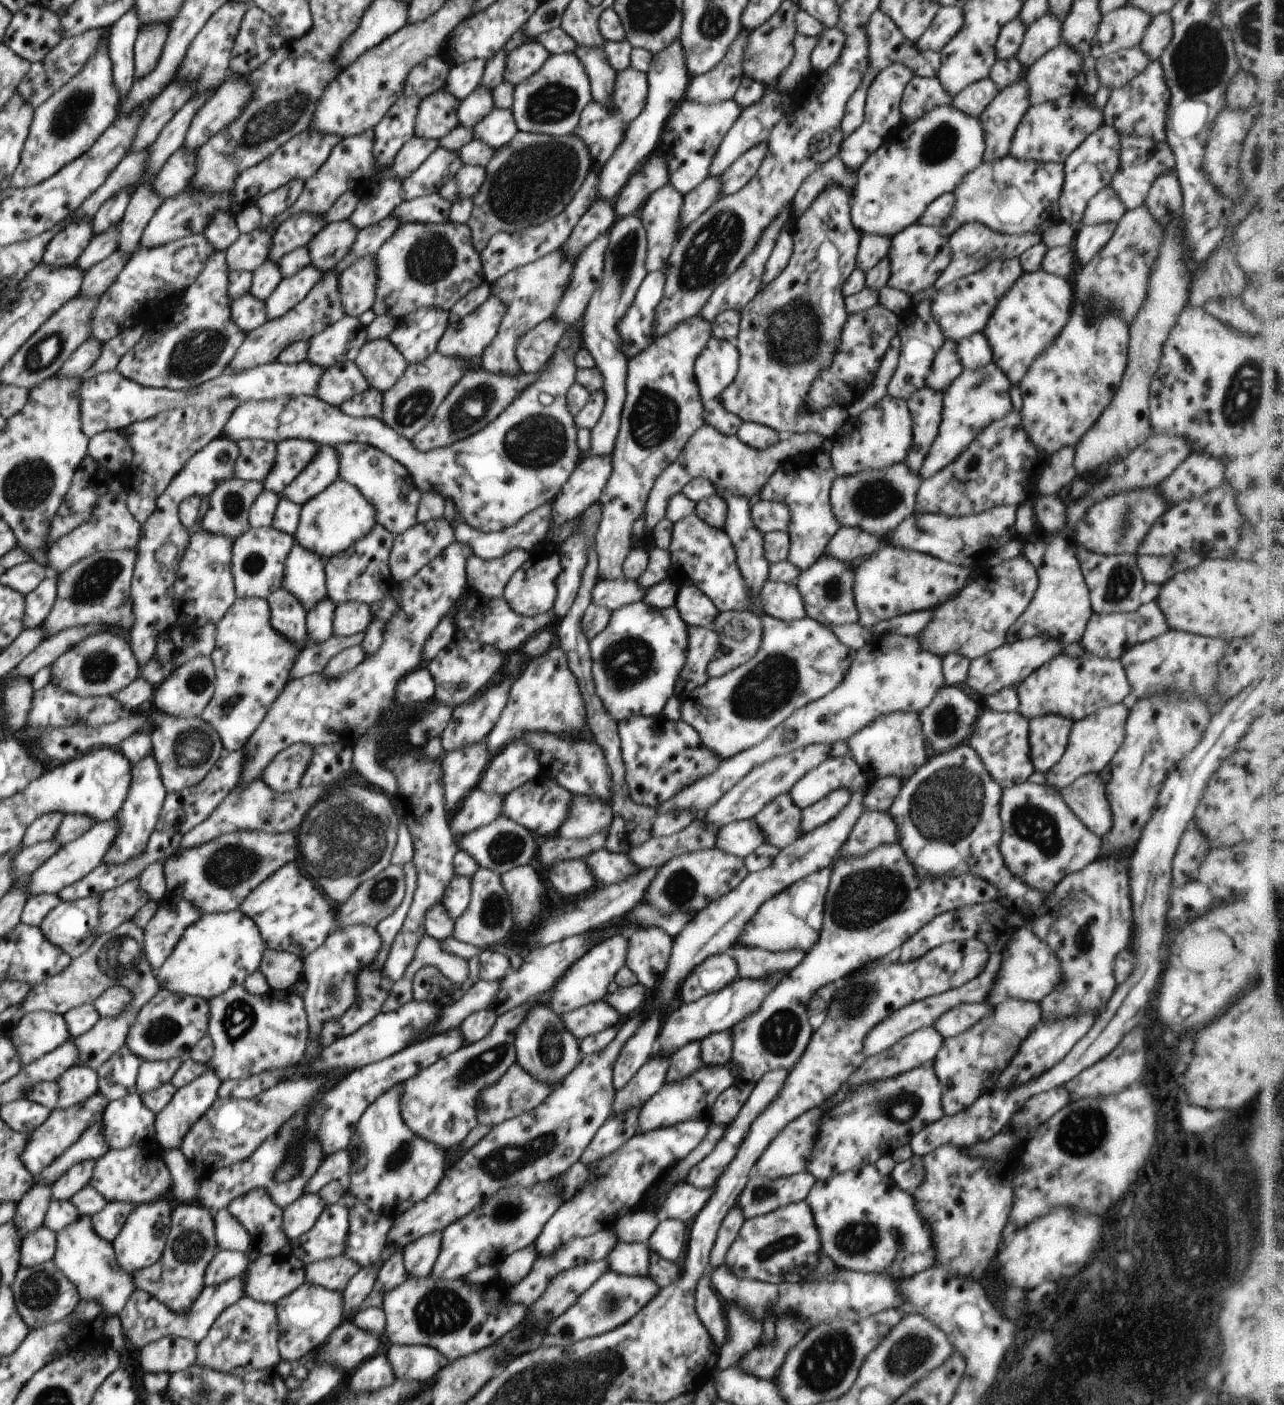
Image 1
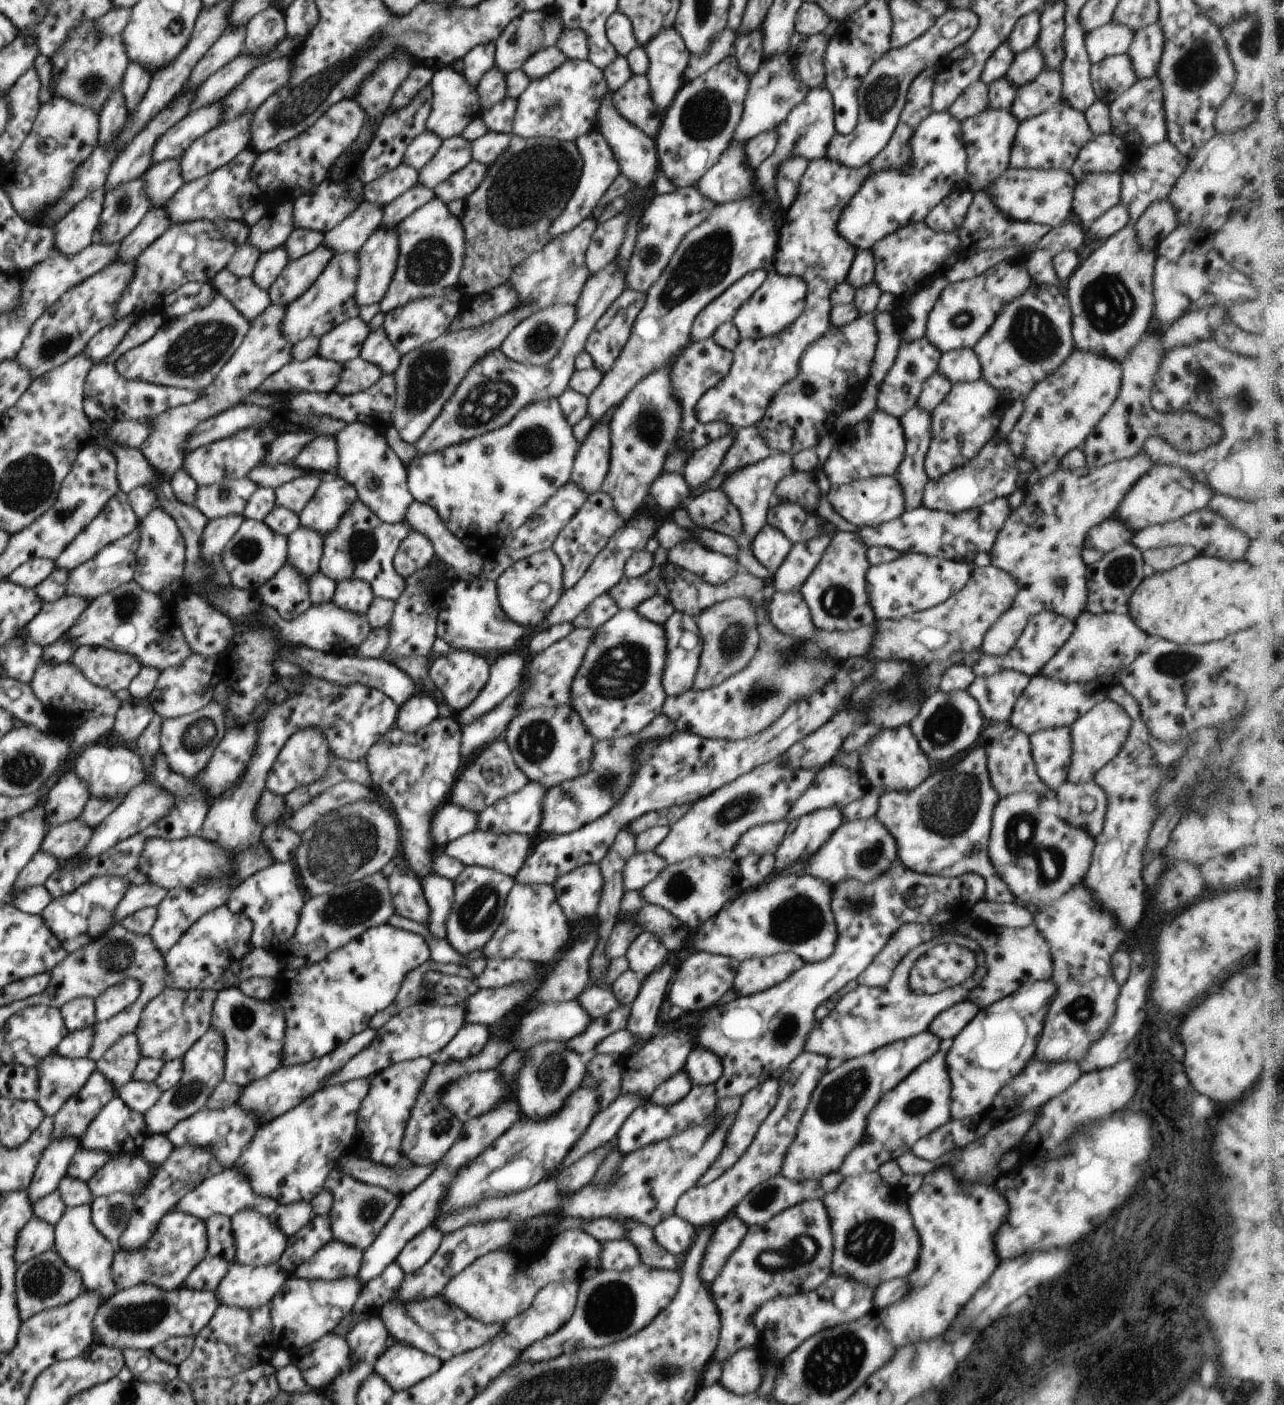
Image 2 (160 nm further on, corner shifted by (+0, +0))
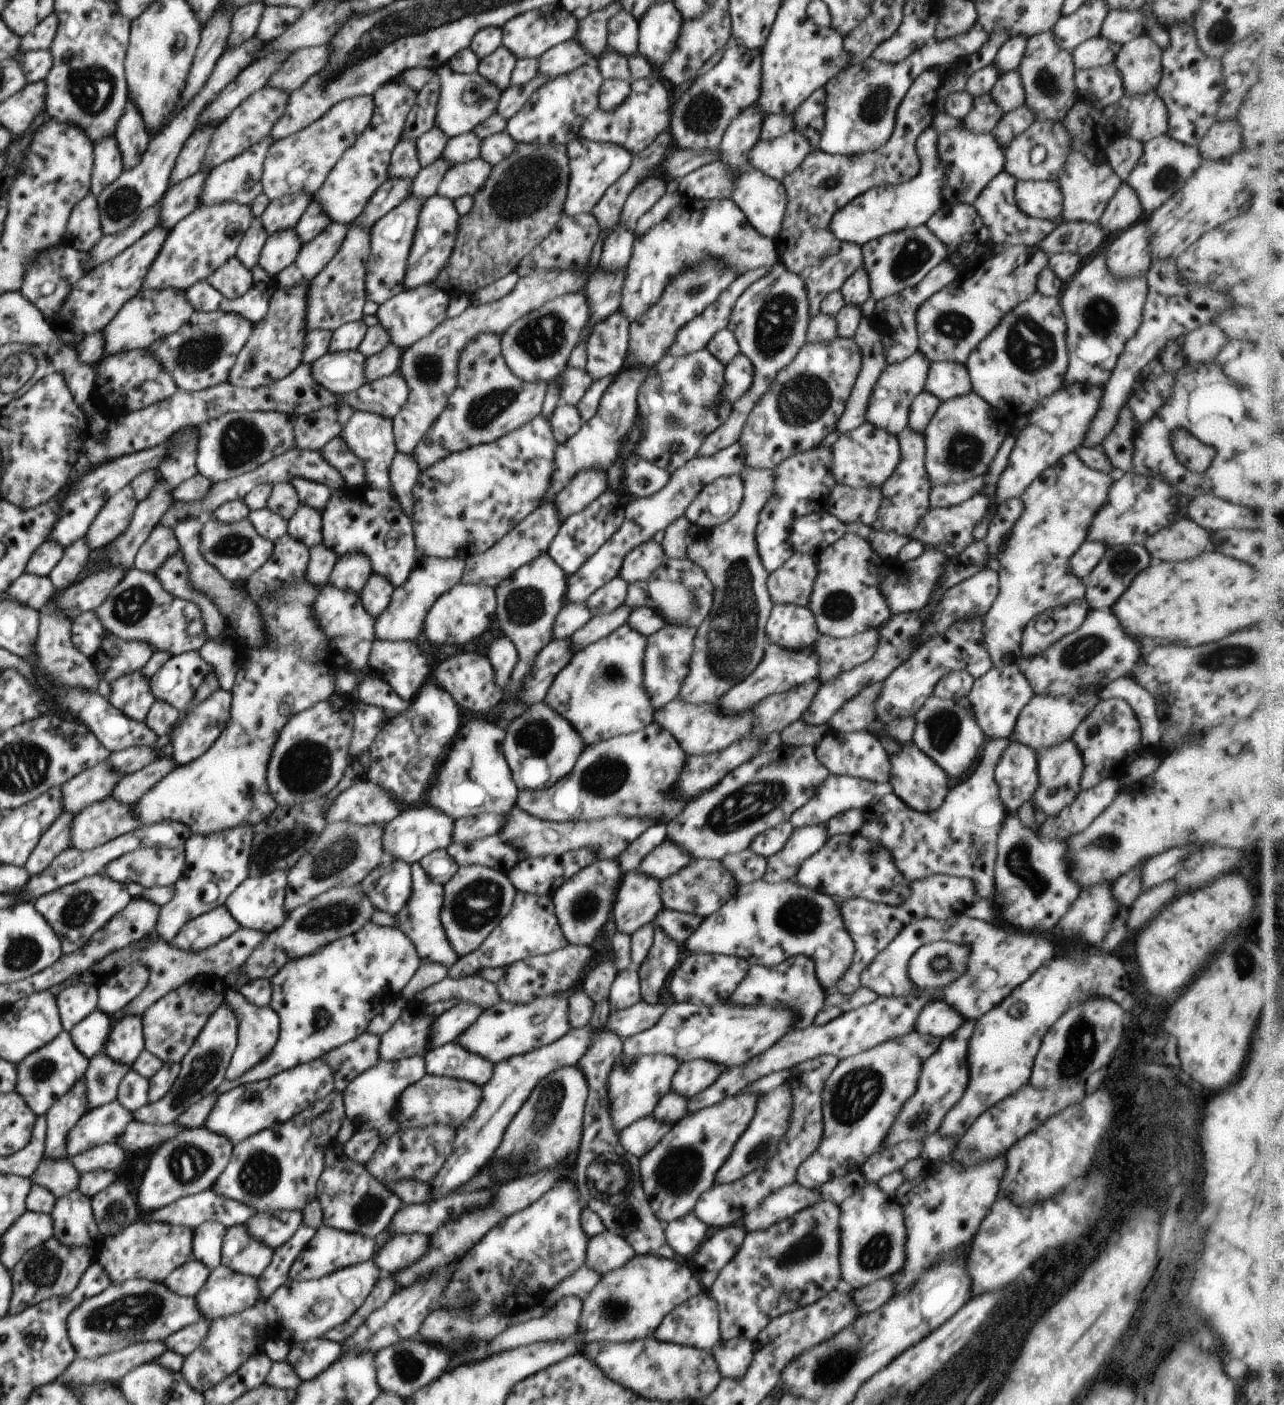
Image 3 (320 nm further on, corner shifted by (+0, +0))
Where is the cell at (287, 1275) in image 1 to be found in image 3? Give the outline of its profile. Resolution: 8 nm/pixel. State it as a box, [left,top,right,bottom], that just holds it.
[194,1265,259,1321]

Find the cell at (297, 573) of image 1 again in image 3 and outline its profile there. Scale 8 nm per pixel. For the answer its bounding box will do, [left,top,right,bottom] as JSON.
[287,503,323,550]

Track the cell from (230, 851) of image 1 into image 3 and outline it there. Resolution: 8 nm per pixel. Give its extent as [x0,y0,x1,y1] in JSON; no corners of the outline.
[100,845,184,889]

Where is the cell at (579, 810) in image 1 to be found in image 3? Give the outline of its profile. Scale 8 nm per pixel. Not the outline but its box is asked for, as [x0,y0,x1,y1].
[515,721,689,826]

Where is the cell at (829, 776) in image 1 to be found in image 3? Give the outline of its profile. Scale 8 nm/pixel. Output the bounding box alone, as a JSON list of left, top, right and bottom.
[789,775,876,829]

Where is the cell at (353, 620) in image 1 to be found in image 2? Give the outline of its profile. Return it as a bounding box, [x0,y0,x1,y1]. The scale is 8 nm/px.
[333,578,374,616]

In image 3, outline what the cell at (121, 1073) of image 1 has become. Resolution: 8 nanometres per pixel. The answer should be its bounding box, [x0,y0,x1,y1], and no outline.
[103,1014,145,1066]

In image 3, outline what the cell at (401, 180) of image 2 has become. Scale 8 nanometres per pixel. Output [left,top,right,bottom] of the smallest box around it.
[387,137,421,180]

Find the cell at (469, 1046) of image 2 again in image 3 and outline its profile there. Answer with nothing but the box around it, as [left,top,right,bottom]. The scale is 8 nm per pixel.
[424,1040,493,1088]

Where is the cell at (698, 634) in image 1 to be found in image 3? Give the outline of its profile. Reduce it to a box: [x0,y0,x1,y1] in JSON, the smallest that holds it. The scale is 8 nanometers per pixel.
[642,623,696,710]

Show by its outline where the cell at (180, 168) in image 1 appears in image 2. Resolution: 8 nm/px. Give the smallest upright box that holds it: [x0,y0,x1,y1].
[179,114,254,182]

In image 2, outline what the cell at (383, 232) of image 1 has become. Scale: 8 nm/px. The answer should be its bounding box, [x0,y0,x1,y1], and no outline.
[380,183,435,228]

